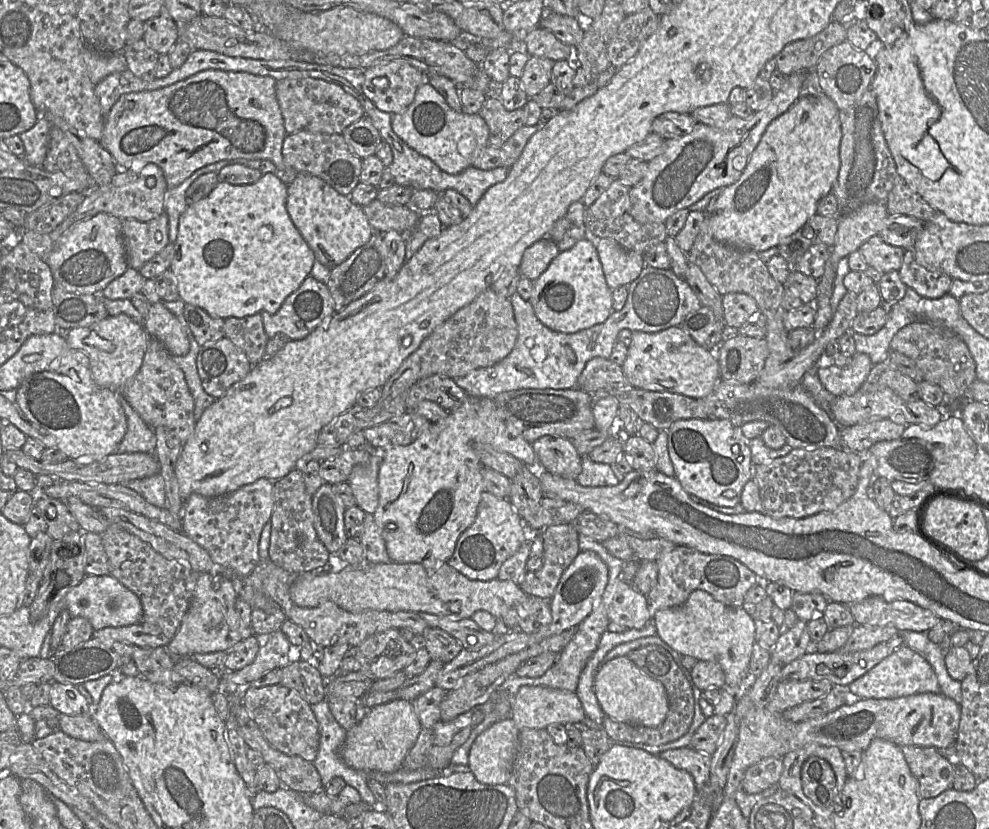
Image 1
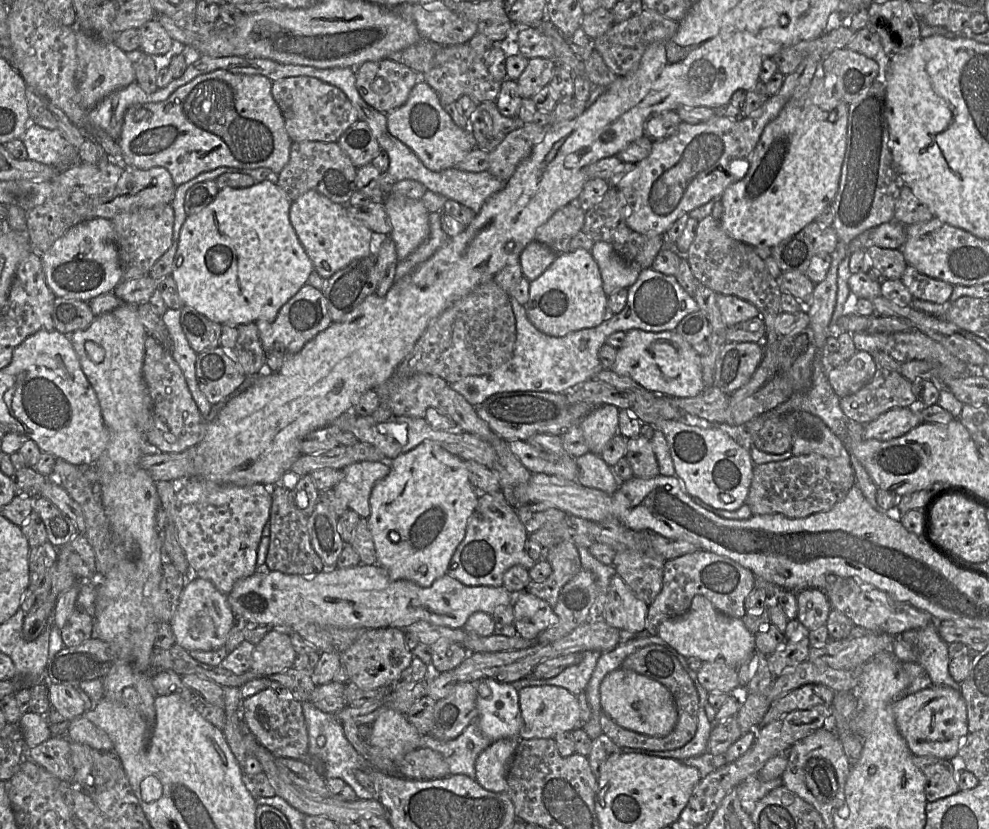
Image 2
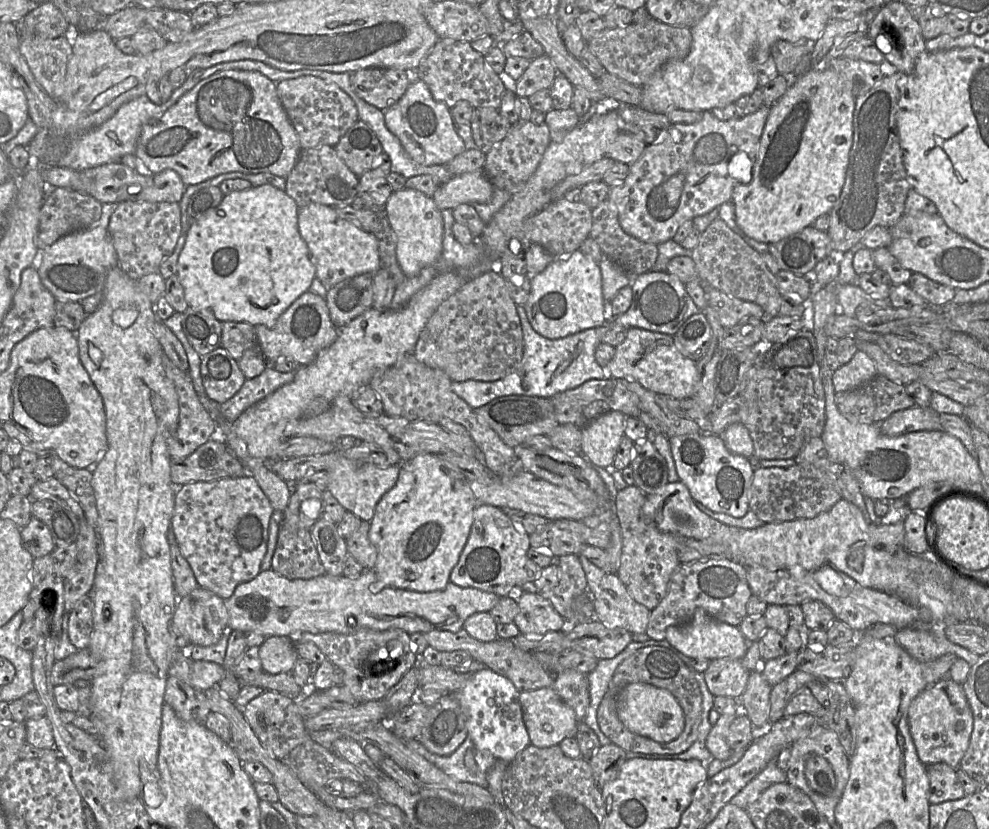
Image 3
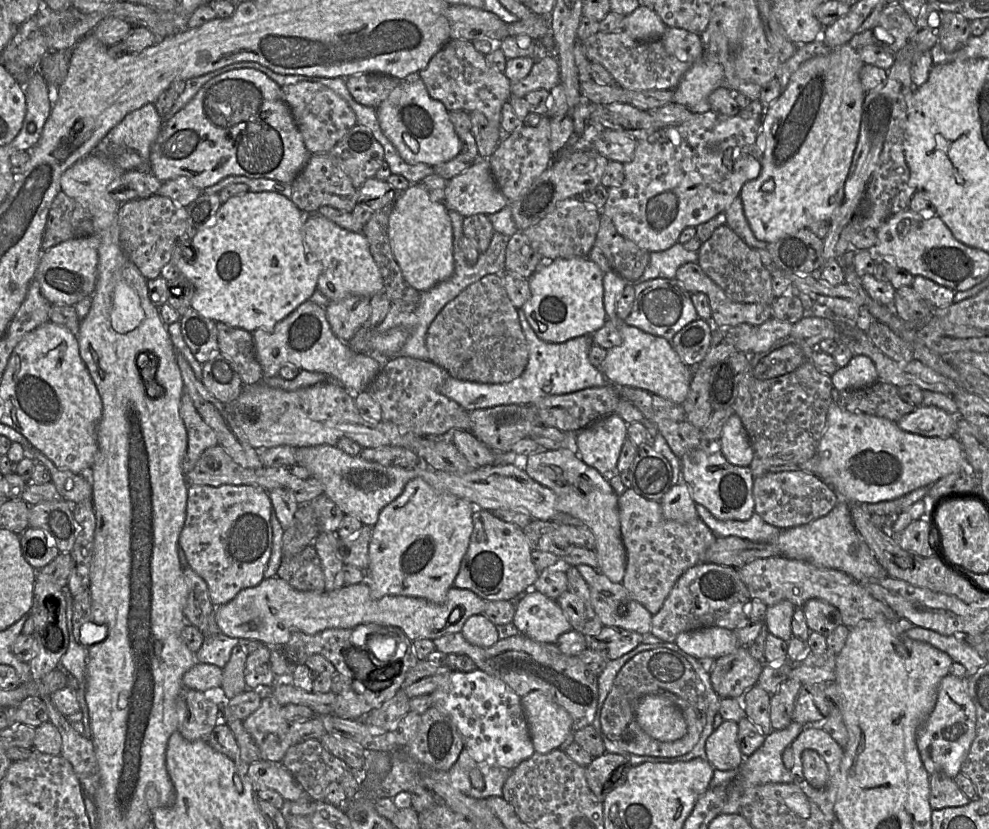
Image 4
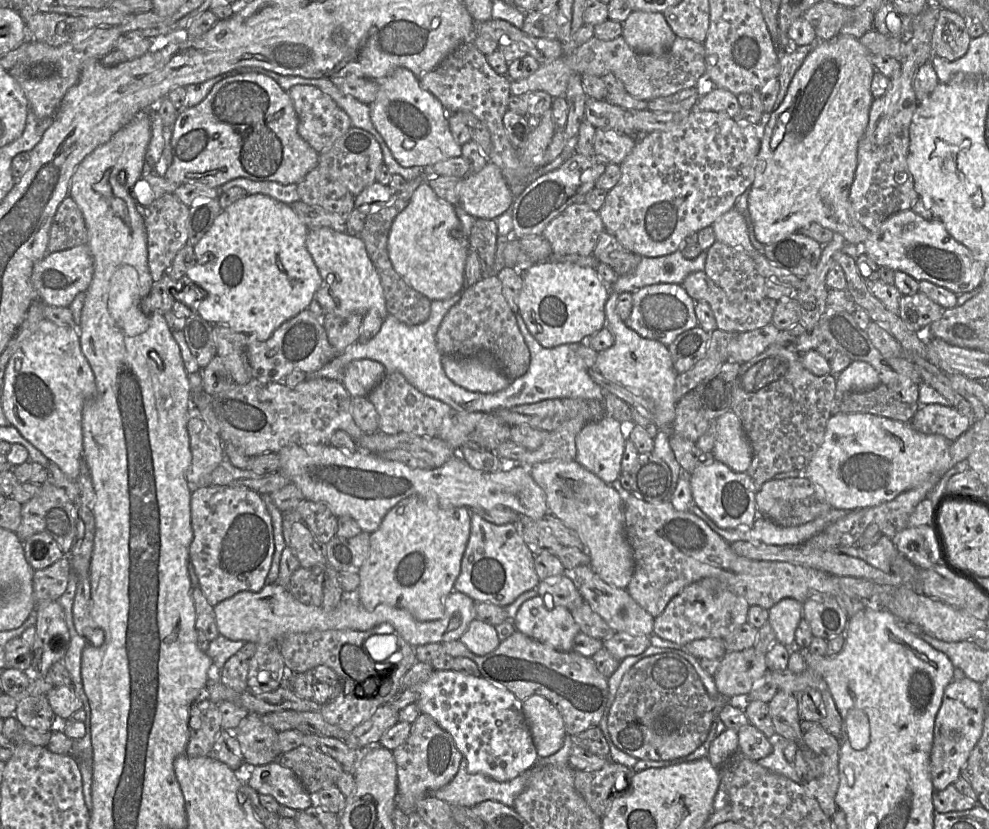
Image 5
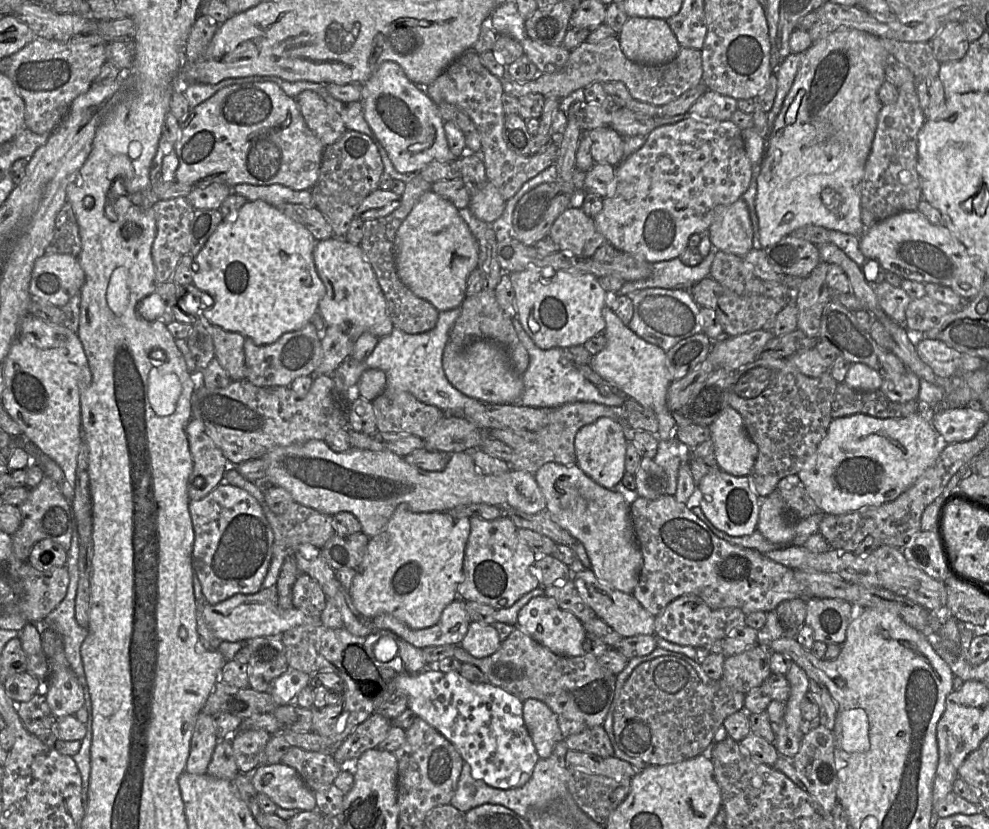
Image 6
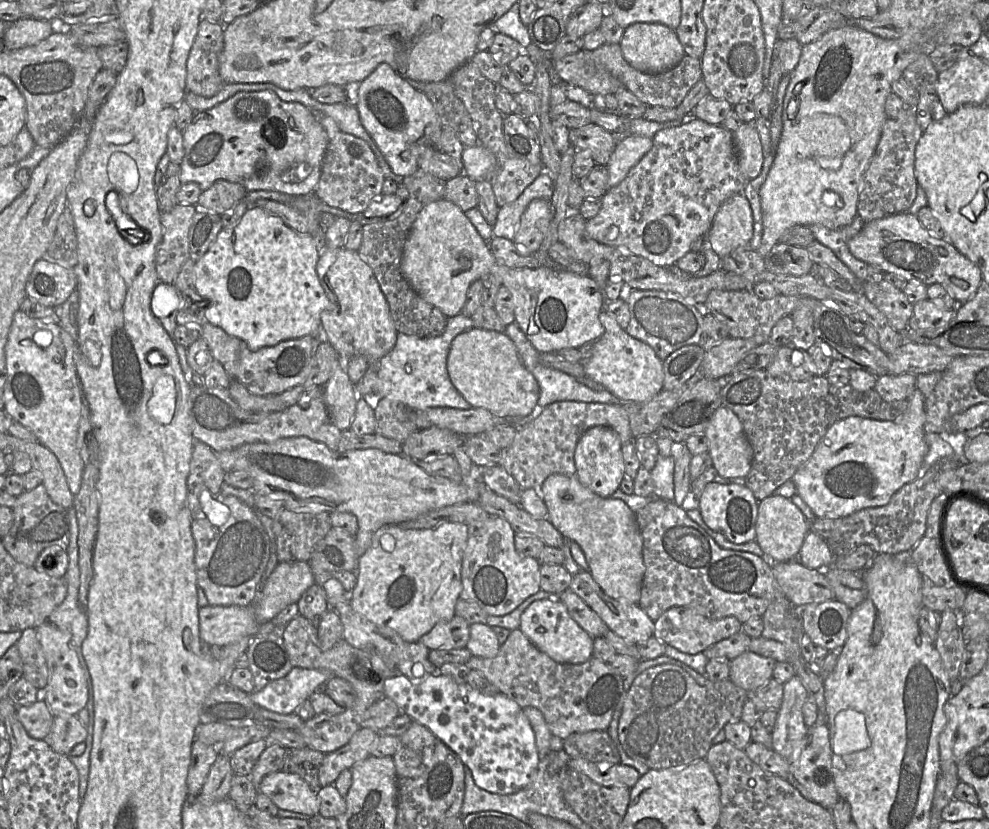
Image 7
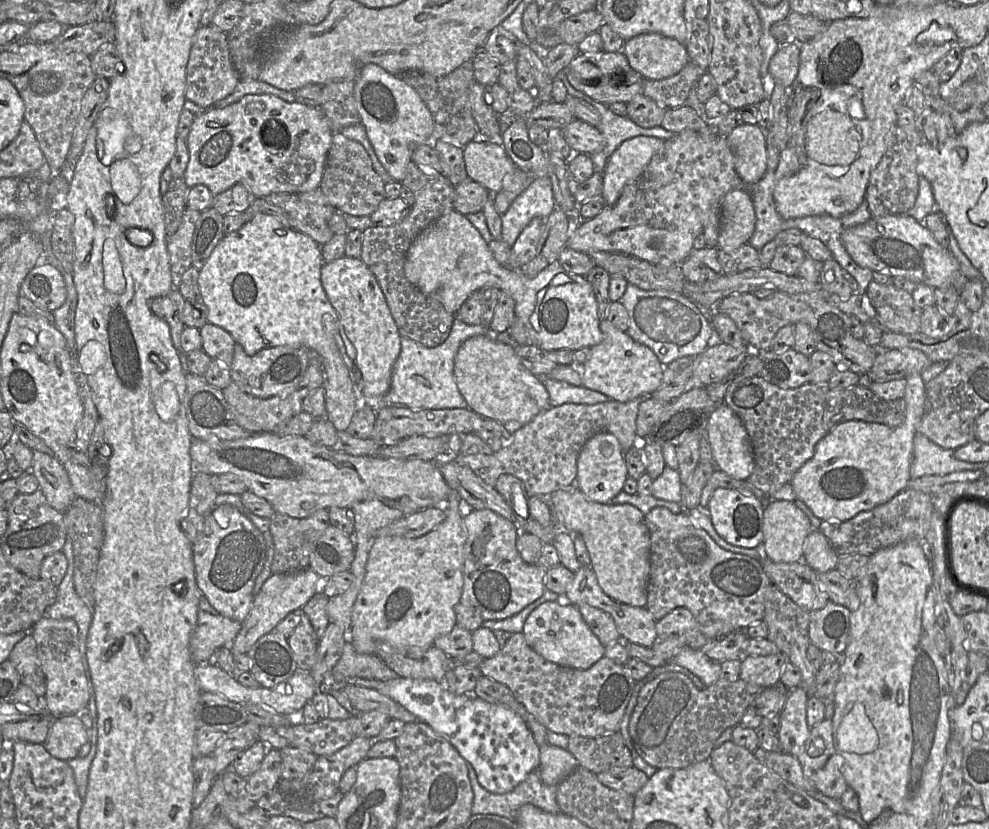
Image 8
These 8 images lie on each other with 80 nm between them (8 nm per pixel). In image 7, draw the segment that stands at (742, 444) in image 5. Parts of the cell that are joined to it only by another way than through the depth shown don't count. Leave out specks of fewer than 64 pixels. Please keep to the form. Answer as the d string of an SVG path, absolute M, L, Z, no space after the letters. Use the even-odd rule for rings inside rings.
M721 405L713 413L704 433L713 467L724 478L743 481L751 469L753 449L737 415Z

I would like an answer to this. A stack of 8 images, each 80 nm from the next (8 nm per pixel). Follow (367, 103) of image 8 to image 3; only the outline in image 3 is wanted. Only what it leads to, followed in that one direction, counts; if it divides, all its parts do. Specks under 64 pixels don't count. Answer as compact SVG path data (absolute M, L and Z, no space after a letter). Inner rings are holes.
M421 79L411 82L402 98L382 111L389 131L400 140L409 156L421 165L446 165L466 150L463 139L457 133L451 110L433 98Z

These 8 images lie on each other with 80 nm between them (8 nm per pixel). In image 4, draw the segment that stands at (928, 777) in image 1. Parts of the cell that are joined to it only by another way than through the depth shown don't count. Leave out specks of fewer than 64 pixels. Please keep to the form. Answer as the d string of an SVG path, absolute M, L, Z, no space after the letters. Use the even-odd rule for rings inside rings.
M943 773L929 775L929 787L929 804L932 810L960 807L970 801L958 788L955 781Z

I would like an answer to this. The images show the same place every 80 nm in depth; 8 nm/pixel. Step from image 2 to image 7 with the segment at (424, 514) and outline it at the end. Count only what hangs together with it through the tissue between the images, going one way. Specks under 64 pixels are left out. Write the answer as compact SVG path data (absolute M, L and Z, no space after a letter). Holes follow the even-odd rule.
M460 522L422 530L382 526L358 560L357 583L350 593L353 610L376 625L392 629L407 642L418 642L437 623L456 615L467 539L468 525Z

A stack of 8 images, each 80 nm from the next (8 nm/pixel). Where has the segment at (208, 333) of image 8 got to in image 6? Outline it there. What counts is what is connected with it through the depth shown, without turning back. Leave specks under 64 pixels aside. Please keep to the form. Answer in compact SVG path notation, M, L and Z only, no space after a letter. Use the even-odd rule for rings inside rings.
M204 317L201 322L211 334L214 342L215 357L228 372L232 381L245 378L245 337L237 332L231 332L220 326L211 324Z

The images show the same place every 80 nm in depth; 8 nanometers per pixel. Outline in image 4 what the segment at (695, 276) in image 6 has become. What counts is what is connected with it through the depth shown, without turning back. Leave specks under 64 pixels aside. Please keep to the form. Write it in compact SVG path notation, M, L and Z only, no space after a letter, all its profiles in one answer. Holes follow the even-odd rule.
M677 242L669 249L658 252L650 252L650 262L645 269L643 275L635 280L634 282L628 283L634 286L634 284L644 282L647 280L655 279L655 278L666 278L666 279L674 279L677 269L685 263L698 261L698 252L697 251L688 251L684 248L683 244Z

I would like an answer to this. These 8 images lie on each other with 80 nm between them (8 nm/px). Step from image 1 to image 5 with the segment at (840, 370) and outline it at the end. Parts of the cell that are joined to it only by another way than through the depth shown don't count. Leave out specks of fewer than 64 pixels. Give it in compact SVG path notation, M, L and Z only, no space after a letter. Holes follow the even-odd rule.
M852 361L836 376L836 391L869 390L881 383L873 366L864 361Z

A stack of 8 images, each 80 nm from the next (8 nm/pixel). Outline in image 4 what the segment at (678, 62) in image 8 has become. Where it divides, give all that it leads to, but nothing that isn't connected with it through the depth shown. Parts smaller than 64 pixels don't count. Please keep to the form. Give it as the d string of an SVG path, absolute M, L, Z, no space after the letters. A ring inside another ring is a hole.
M640 5L627 16L624 30L636 40L651 41L660 38L666 28L652 6Z

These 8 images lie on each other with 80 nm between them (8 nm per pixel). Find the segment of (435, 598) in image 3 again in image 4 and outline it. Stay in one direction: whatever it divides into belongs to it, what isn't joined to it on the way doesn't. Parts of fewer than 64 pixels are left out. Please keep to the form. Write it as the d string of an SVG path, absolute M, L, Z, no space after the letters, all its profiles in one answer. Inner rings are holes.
M276 575L264 578L257 586L241 590L228 603L216 606L215 621L226 636L257 640L270 648L282 648L297 633L314 635L326 629L353 629L361 624L400 629L411 641L434 640L461 632L469 617L483 614L485 605L486 601L473 591L455 586L448 590L444 603L436 604L424 598L400 595L375 600L365 582L329 592L299 591Z

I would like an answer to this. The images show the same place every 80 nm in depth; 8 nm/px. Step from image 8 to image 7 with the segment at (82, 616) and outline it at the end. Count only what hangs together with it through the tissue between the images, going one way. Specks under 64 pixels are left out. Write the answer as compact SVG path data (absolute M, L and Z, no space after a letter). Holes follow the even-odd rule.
M74 506L68 509L70 538L66 549L68 567L65 574L67 594L63 602L49 615L48 622L71 634L71 647L76 651L84 674L89 670L82 654L82 644L88 634L87 612L78 601L80 586L78 567L78 522Z

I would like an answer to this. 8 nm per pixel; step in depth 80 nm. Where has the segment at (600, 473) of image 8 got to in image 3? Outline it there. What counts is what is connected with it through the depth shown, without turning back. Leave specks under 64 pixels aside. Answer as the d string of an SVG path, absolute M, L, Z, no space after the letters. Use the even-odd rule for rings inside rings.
M609 411L581 428L581 454L592 465L603 468L613 465L620 442L625 435L625 419L624 413Z

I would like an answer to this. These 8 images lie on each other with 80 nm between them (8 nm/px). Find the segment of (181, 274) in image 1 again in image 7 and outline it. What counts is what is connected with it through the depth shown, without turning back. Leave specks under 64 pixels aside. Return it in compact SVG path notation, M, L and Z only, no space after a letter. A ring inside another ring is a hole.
M249 208L235 227L222 228L209 250L195 263L196 292L203 299L205 319L246 342L251 351L304 336L319 339L321 313L330 305L317 274L319 242L310 234L290 228L280 217L262 208Z

